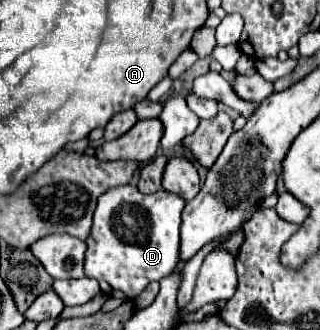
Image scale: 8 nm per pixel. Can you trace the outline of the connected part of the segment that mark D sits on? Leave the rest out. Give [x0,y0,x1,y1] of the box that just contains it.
[86,185,184,299]

